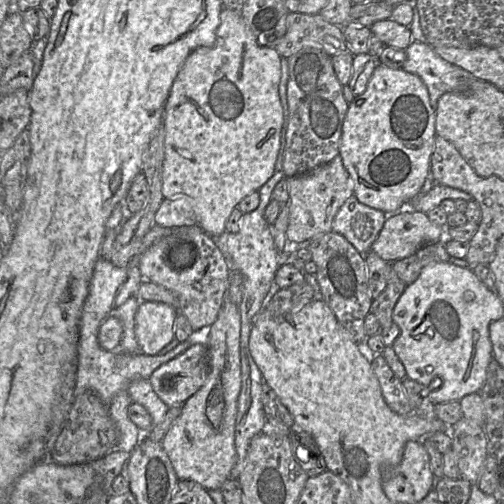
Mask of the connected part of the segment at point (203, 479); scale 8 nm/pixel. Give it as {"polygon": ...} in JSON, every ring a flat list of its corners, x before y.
{"polygon":[[225,292,218,316,204,335,210,354,210,372,206,382,183,403,181,414,161,440,178,480,194,481,206,490,221,489,230,478,237,460,235,427,242,381,240,335,239,306,227,299]]}

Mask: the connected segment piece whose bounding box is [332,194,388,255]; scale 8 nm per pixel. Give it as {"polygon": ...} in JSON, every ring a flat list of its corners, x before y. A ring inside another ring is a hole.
{"polygon":[[353,194,334,217,332,231,343,235,362,255,370,252,388,214,359,202]]}

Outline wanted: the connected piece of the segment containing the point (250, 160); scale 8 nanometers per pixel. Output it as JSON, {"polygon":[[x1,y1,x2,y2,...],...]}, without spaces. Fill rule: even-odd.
{"polygon":[[223,8,215,44,193,50,173,81,163,112,161,192,167,199,188,196,197,225,209,235,225,232,227,219,233,209,243,198,258,191,274,173,283,124,279,97,281,58,273,47,257,42,239,11]]}

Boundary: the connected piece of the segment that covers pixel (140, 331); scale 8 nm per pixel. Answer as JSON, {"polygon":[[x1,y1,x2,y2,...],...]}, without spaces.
{"polygon":[[155,301,140,302,134,317,134,331,139,351,158,355,174,339,178,310]]}

